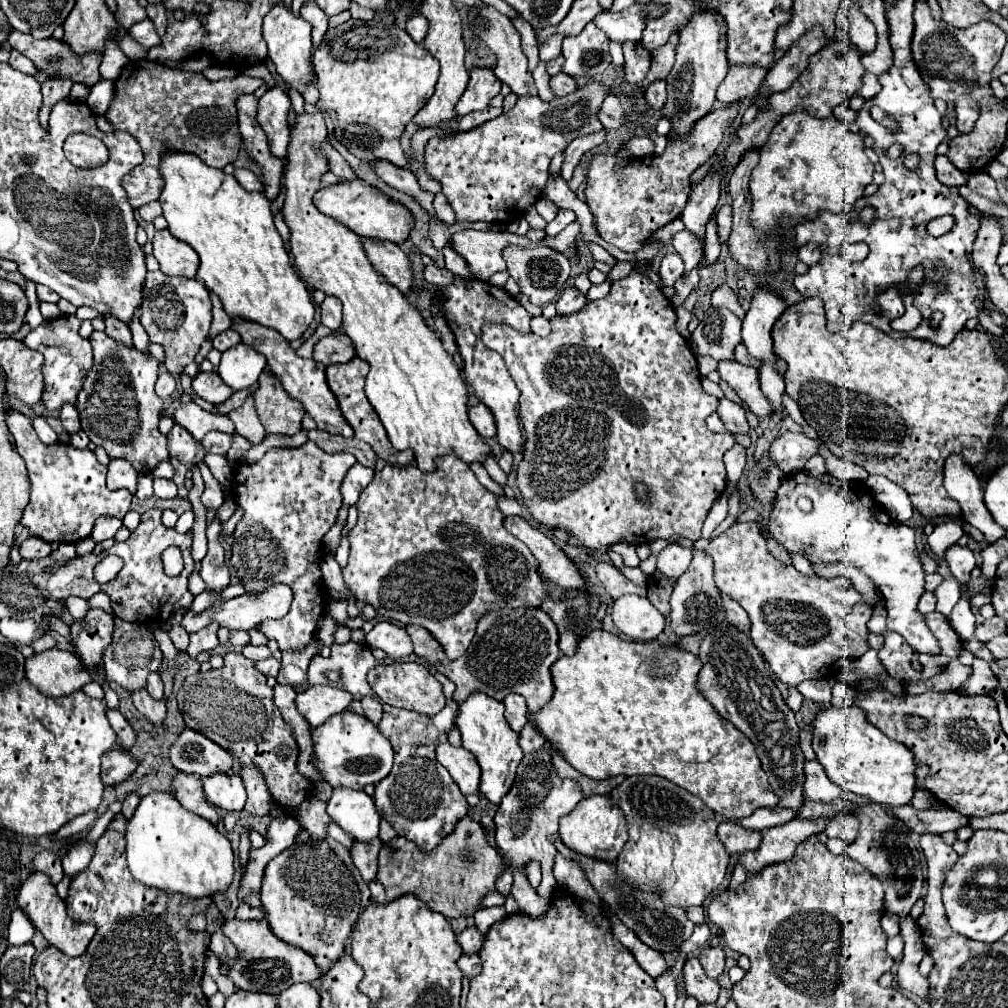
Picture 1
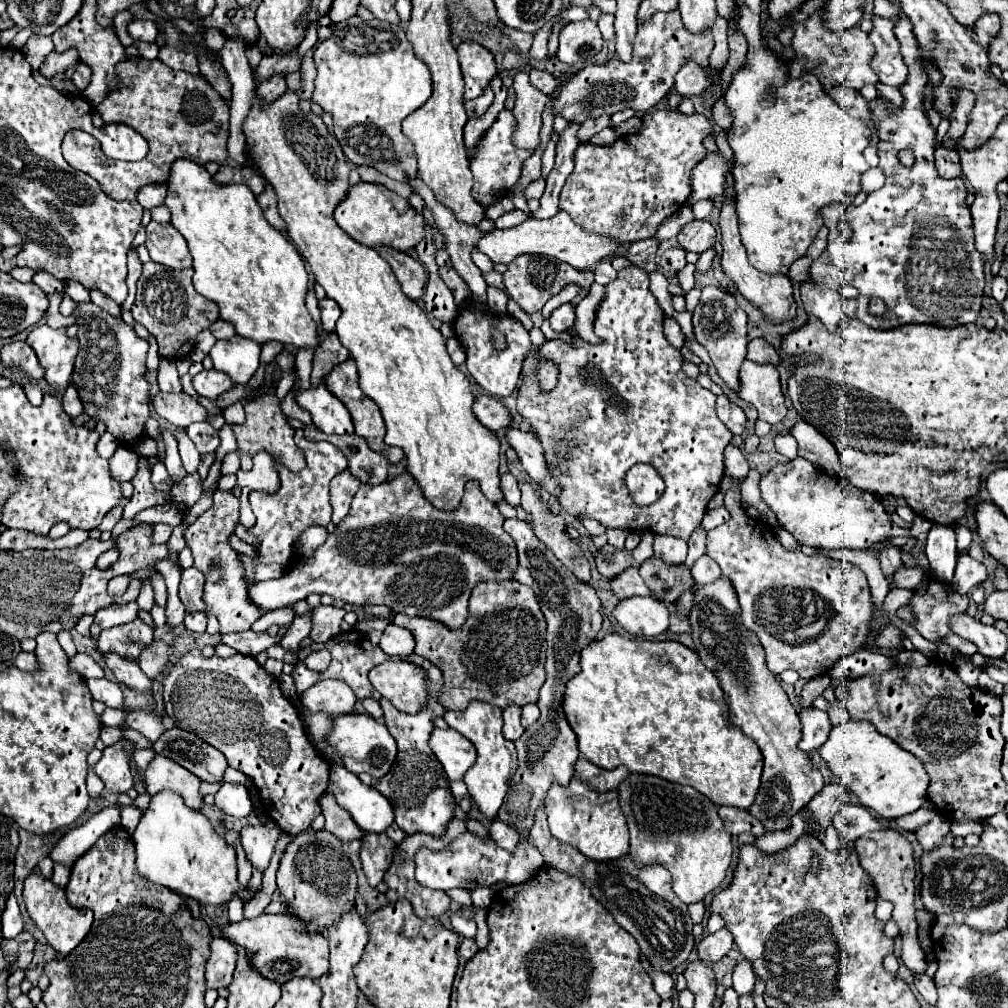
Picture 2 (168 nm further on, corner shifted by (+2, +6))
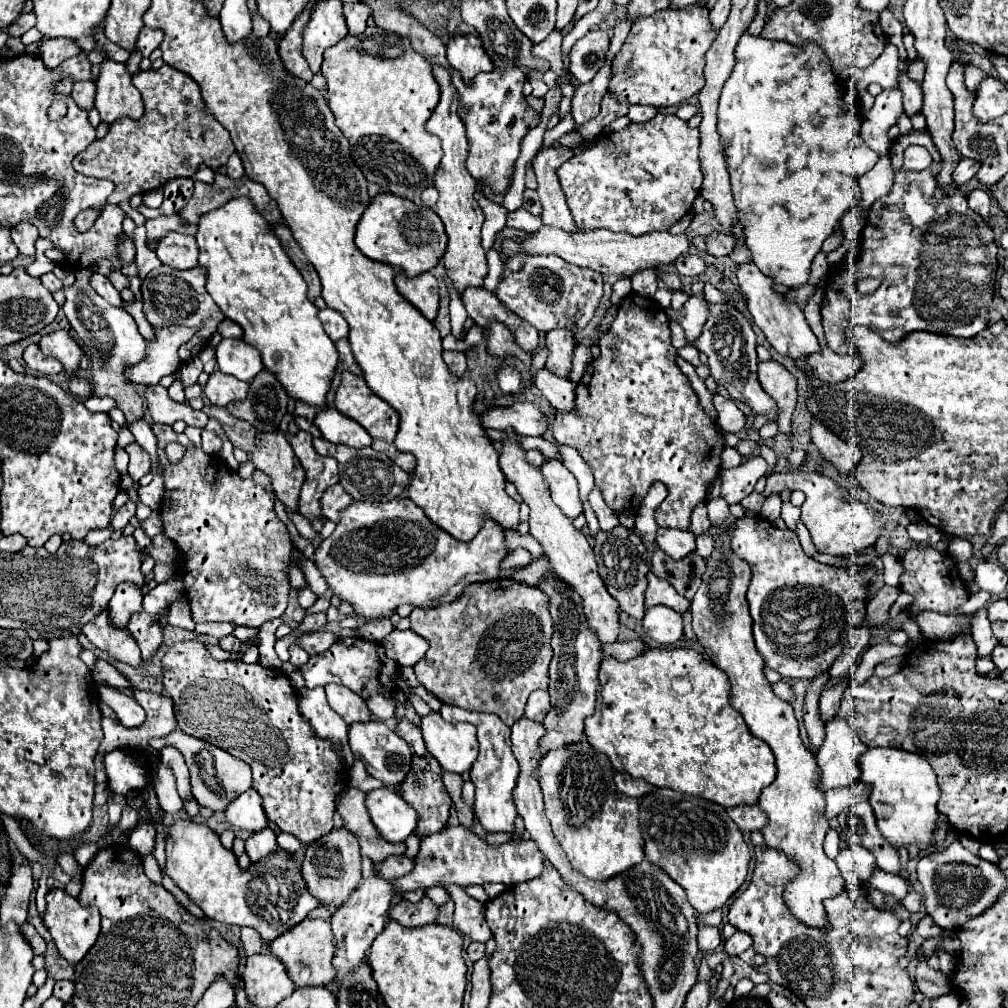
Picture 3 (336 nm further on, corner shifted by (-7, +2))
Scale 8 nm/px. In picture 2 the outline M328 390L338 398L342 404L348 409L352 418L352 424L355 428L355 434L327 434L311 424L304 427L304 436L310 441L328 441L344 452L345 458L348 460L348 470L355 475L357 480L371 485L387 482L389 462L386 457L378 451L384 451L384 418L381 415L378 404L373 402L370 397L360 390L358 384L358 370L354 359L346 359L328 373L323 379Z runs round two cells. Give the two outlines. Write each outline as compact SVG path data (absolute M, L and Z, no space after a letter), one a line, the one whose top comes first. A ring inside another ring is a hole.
M346 359L323 379L328 390L348 409L355 434L364 437L370 449L384 451L384 418L378 404L360 390L354 359Z
M311 424L304 427L304 436L310 441L328 441L344 452L348 460L348 470L357 480L371 485L387 482L389 462L386 457L370 449L364 437L356 434L327 434Z

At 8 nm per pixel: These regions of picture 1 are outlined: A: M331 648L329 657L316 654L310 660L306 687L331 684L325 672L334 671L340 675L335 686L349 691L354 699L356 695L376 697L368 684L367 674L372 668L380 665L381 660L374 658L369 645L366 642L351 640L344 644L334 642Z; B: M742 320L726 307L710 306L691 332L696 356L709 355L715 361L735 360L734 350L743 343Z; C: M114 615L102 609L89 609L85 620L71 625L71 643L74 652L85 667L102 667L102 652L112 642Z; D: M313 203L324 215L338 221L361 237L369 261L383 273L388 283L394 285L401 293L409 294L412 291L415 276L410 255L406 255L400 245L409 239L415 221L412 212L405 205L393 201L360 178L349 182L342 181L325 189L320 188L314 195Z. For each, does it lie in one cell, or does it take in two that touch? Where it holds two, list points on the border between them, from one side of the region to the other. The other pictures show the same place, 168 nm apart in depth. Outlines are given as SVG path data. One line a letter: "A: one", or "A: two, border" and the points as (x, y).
A: one
B: one
C: one
D: two, border (362, 240), (364, 238), (380, 238), (392, 240), (399, 245)

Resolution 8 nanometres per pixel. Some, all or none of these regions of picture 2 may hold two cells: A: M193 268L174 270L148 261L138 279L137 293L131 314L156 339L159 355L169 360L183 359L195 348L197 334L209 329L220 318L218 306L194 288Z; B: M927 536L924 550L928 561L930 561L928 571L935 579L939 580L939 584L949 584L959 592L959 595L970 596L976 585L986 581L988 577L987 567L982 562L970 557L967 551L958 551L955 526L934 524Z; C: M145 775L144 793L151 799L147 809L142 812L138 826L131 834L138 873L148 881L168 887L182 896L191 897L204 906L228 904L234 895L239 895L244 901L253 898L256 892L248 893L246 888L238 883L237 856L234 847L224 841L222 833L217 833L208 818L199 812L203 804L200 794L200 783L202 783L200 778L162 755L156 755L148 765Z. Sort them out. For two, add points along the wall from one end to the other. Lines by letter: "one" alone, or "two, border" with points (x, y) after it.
A: one
B: two, border (959, 552), (954, 568), (950, 584)
C: two, border (151, 797), (163, 790), (173, 790), (189, 806), (198, 810)

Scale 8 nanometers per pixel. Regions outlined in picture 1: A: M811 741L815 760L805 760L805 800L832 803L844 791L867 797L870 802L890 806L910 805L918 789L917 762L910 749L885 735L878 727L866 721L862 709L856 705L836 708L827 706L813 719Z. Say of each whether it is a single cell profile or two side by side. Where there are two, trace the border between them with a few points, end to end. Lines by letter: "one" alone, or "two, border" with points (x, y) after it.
A: two, border (815, 760), (824, 769), (825, 774), (844, 790)

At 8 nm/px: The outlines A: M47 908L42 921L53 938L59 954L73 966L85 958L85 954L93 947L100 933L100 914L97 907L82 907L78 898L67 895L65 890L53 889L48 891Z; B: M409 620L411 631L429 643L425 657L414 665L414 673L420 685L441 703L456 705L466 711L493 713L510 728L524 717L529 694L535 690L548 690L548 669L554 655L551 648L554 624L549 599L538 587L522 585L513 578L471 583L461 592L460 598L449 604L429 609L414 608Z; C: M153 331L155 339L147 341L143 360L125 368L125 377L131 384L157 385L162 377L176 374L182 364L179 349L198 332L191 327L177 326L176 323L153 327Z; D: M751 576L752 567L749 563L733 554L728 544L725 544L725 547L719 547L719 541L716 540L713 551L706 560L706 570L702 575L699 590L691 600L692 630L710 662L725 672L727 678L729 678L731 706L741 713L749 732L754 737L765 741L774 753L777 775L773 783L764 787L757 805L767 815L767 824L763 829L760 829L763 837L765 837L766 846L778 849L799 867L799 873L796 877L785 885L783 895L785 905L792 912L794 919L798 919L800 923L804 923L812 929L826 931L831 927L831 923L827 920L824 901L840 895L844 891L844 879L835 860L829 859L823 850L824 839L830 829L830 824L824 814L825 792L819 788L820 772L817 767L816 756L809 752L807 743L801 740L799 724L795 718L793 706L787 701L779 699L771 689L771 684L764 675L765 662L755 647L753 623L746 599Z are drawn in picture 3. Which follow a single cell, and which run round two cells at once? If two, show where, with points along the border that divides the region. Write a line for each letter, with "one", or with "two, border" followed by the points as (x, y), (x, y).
A: one
B: one
C: one
D: one

